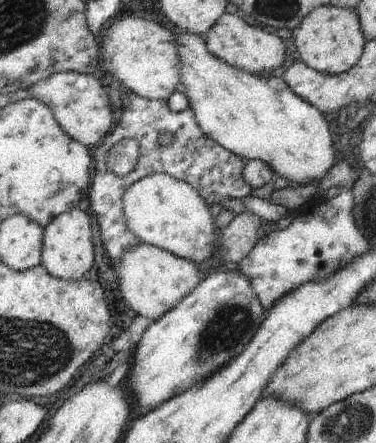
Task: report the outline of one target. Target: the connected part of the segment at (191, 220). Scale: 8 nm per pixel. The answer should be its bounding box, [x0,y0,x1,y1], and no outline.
[124,173,215,264]

